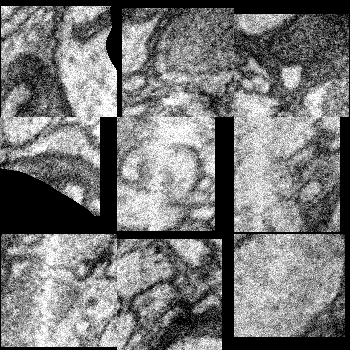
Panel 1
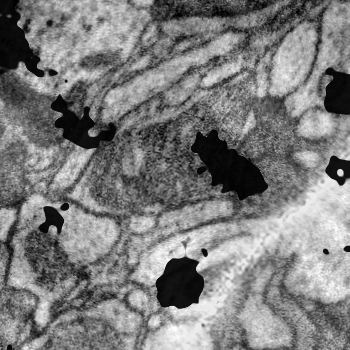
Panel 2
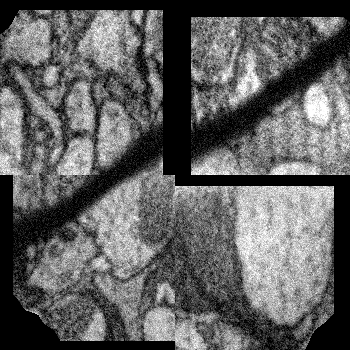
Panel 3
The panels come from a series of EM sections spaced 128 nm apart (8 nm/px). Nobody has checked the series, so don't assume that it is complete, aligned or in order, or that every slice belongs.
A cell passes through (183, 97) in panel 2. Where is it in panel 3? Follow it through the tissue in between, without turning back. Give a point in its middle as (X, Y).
(62, 262)

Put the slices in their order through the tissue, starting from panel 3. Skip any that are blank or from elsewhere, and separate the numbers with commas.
3, 1, 2

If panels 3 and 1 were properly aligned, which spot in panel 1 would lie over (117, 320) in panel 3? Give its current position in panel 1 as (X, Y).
(51, 155)

